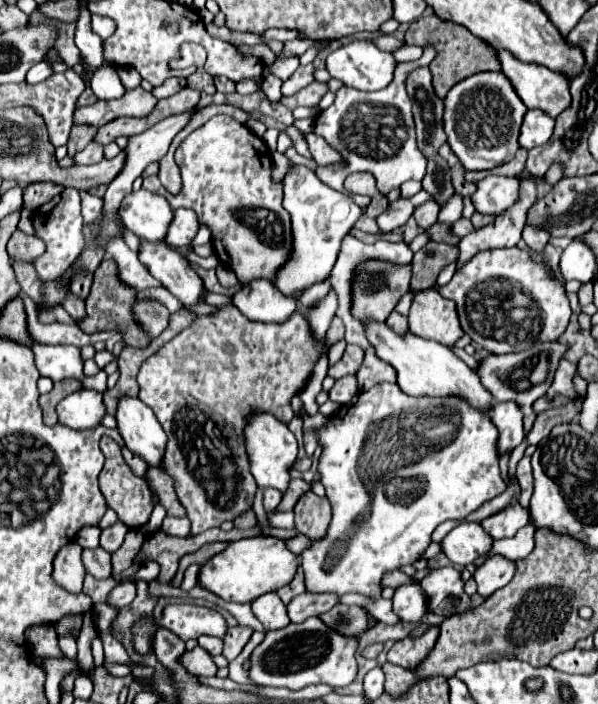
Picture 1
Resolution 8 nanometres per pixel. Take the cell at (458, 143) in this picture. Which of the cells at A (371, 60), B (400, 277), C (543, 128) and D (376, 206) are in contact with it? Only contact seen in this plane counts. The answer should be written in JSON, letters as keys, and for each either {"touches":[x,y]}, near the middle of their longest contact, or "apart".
{"A":"apart","B":"apart","C":{"touches":[520,129]},"D":"apart"}

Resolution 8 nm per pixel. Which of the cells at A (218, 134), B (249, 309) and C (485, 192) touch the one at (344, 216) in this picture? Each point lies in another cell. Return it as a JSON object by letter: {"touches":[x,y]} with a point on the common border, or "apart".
{"A":{"touches":[290,228]},"B":{"touches":[280,292]},"C":"apart"}

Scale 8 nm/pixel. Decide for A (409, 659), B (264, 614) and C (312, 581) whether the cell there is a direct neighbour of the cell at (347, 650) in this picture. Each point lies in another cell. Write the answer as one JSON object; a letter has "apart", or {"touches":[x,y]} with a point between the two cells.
{"A":"apart","B":{"touches":[279,628]},"C":"apart"}

